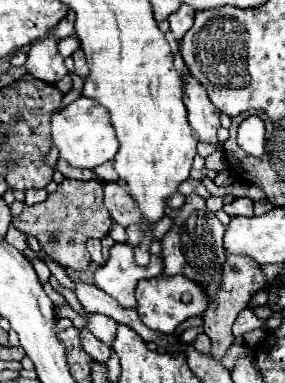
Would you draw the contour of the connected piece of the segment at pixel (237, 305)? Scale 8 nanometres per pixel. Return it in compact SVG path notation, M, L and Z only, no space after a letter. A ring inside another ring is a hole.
M227 255L225 267L223 267L223 281L221 281L221 289L215 295L215 299L209 303L207 311L203 313L203 329L211 339L211 357L215 357L217 361L223 361L227 349L233 345L235 337L231 333L231 327L235 323L235 317L239 311L243 311L245 307L249 307L251 297L261 291L265 285L265 277L261 273L261 267L249 259L249 257L239 257L239 255Z

